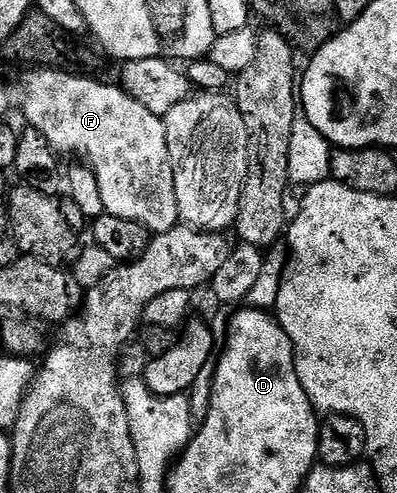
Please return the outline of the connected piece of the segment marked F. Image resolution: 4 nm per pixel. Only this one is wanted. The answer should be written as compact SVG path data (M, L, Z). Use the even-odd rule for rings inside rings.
M34 68L29 71L30 75L26 78L26 87L22 90L22 110L26 113L26 122L36 128L36 132L44 135L44 140L48 140L48 144L59 155L79 154L79 159L84 160L85 165L94 171L96 176L96 184L100 184L100 196L104 199L104 208L106 213L112 216L120 216L124 220L136 220L140 224L144 224L154 234L163 234L179 225L178 205L176 204L176 184L174 183L174 161L170 158L168 152L168 136L166 135L166 124L163 119L157 118L152 112L148 112L148 108L144 108L144 104L140 104L140 100L132 100L132 96L122 89L121 85L114 84L109 86L106 82L97 82L94 78L77 78L74 74L65 74L62 68Z

